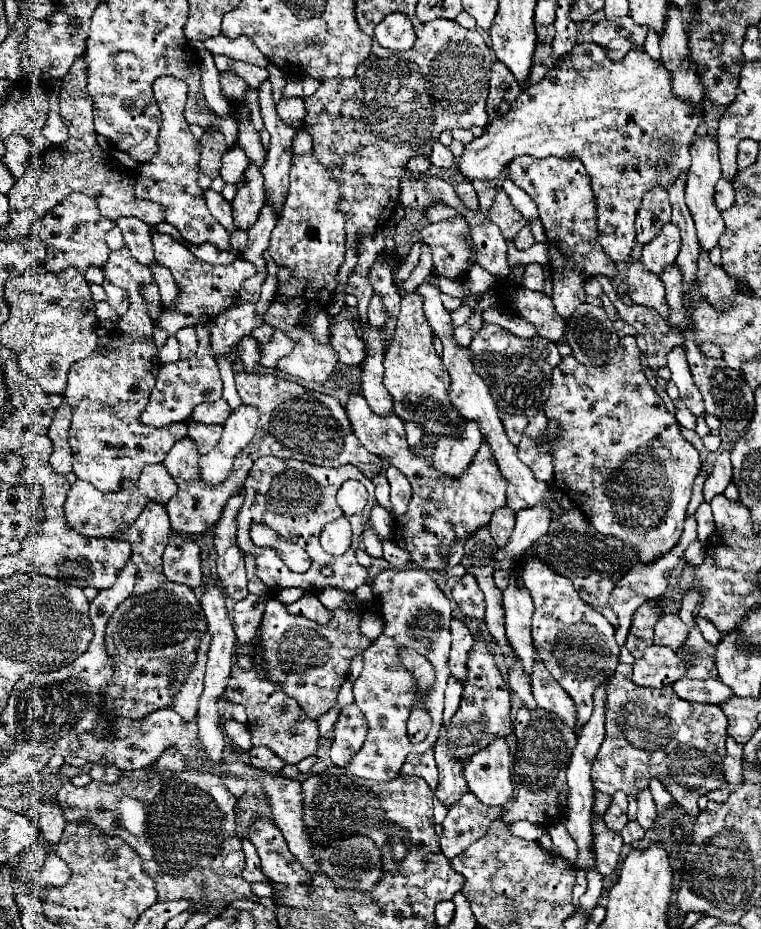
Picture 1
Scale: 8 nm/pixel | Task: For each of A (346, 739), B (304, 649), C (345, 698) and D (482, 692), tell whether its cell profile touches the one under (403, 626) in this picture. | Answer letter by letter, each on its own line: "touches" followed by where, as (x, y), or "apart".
A: touches (366, 733)
B: touches (366, 647)
C: touches (352, 693)
D: touches (437, 735)

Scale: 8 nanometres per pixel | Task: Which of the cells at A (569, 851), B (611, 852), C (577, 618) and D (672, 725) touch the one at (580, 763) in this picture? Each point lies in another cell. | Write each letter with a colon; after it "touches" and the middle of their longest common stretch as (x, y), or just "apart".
A: touches (573, 841)
B: touches (593, 847)
C: touches (592, 706)
D: touches (603, 738)

